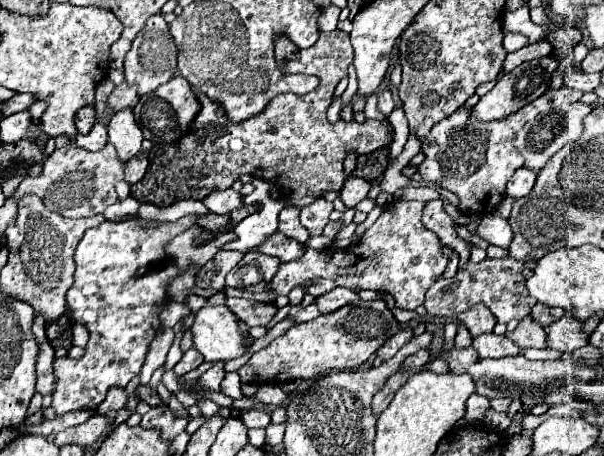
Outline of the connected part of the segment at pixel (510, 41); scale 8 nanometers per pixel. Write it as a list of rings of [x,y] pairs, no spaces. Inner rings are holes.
[[[506,32],[506,36],[504,36],[504,48],[506,48],[506,52],[516,52],[522,46],[526,46],[526,42],[528,42],[528,38],[524,38],[522,34],[510,34],[510,32]]]

